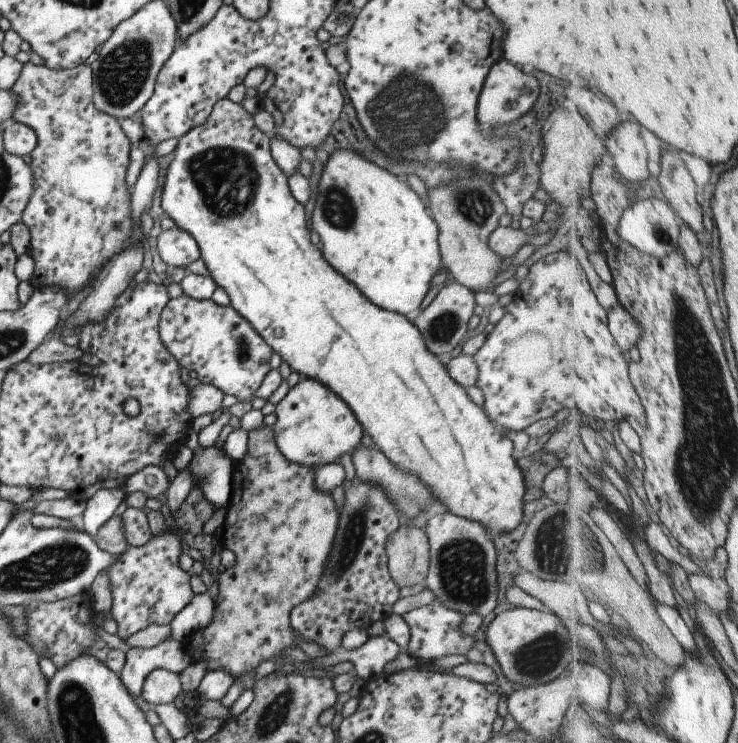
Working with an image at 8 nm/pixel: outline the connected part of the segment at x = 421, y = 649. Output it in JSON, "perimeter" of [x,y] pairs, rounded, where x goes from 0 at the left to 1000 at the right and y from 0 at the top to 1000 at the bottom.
{"perimeter":[[[591,810],[562,818],[550,824],[546,833],[556,845],[556,864],[553,864],[551,878],[570,891],[584,891],[585,888],[600,890],[604,883],[615,883],[615,880],[631,880],[634,875],[645,869],[645,856],[629,856],[623,851],[626,829],[618,821],[604,818],[599,810]]]}

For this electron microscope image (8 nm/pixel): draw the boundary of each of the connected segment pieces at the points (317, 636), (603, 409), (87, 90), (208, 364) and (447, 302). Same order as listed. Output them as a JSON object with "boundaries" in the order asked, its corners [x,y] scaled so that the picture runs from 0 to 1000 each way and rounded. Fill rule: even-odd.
{"boundaries":[[[[485,641],[467,646],[465,655],[466,678],[459,684],[458,713],[447,754],[431,783],[431,797],[401,813],[393,824],[393,843],[444,879],[462,868],[473,848],[500,844],[512,834],[522,837],[533,826],[531,816],[542,805],[543,793],[528,775],[523,751],[523,729],[542,711],[537,684],[515,654],[491,649]]],[[[762,328],[752,334],[747,342],[732,349],[717,361],[715,369],[713,369],[713,373],[701,388],[696,402],[684,412],[683,425],[671,436],[668,444],[659,450],[659,458],[656,458],[653,468],[641,480],[645,485],[645,493],[648,493],[645,521],[653,524],[656,533],[656,541],[650,549],[661,557],[661,563],[669,571],[673,571],[680,580],[686,576],[686,579],[707,581],[730,565],[752,563],[764,557],[783,557],[787,553],[793,555],[799,567],[816,564],[827,568],[827,565],[840,567],[858,561],[873,573],[878,573],[878,560],[875,560],[873,538],[870,538],[870,533],[867,533],[867,528],[864,528],[864,522],[862,522],[862,517],[856,511],[855,487],[851,487],[851,482],[846,476],[846,468],[837,463],[837,458],[835,458],[829,441],[827,441],[825,419],[821,417],[820,410],[810,401],[809,393],[805,393],[801,374],[789,355],[787,346],[783,346],[783,350],[775,350],[775,346],[770,345]]],[[[38,82],[31,86],[27,105],[22,108],[18,118],[14,120],[14,124],[16,124],[19,129],[27,132],[27,137],[22,140],[22,151],[19,151],[16,162],[45,172],[49,179],[49,188],[51,188],[51,191],[49,191],[49,199],[39,207],[43,213],[41,226],[43,226],[43,231],[46,231],[46,261],[43,261],[43,266],[41,266],[34,285],[30,285],[30,297],[38,304],[42,318],[38,341],[47,353],[45,380],[50,386],[81,385],[81,388],[92,396],[93,401],[104,393],[108,393],[108,390],[114,390],[130,371],[136,370],[136,363],[138,363],[157,342],[163,342],[163,339],[168,339],[168,336],[173,336],[173,334],[182,334],[182,331],[187,331],[192,323],[198,322],[191,304],[184,301],[184,307],[182,307],[182,296],[176,293],[176,288],[179,288],[179,277],[176,277],[178,256],[173,256],[173,248],[171,248],[171,229],[173,229],[173,222],[176,221],[178,191],[173,188],[171,180],[168,180],[168,175],[165,175],[164,162],[154,159],[154,156],[146,156],[146,153],[141,153],[141,151],[136,151],[136,148],[130,148],[127,135],[125,135],[127,129],[125,106],[126,90],[121,86],[112,85],[95,94],[68,94],[62,87],[46,87],[43,83]]],[[[251,396],[232,401],[220,417],[215,448],[220,463],[244,494],[263,498],[271,514],[293,520],[321,538],[340,540],[367,498],[369,468],[314,410],[263,404]]],[[[615,378],[612,382],[602,385],[575,417],[557,425],[558,436],[569,444],[572,455],[577,460],[577,471],[583,471],[591,482],[612,474],[634,451],[634,431],[640,428],[642,412],[645,412],[645,404],[642,404],[645,398],[642,397],[641,390]]]]}

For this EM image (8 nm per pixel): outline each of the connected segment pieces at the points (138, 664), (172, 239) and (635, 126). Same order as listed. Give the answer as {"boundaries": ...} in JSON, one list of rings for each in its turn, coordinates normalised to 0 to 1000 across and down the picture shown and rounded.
{"boundaries":[[[[228,860],[207,872],[175,872],[161,913],[179,937],[190,937],[195,914],[206,902],[245,904],[260,891],[245,864]]],[[[241,306],[220,311],[213,319],[214,339],[222,353],[237,361],[253,361],[272,347],[266,323]]],[[[846,164],[822,186],[824,206],[835,221],[835,229],[851,244],[875,248],[881,237],[878,229],[878,197],[870,183],[870,170],[864,164]]]]}

